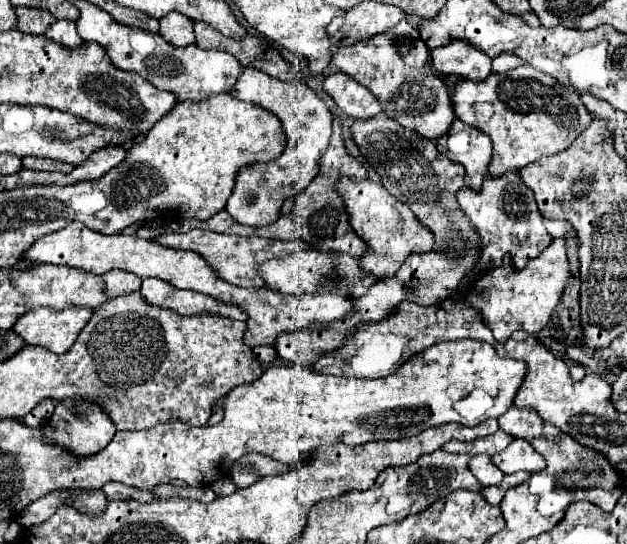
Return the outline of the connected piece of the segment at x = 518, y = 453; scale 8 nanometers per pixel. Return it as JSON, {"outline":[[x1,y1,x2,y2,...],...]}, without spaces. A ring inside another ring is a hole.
{"outline":[[513,440,507,450,491,456,491,462,503,472,503,474,513,474,519,470,527,472,539,472,545,466,545,458,529,444,523,440]]}

